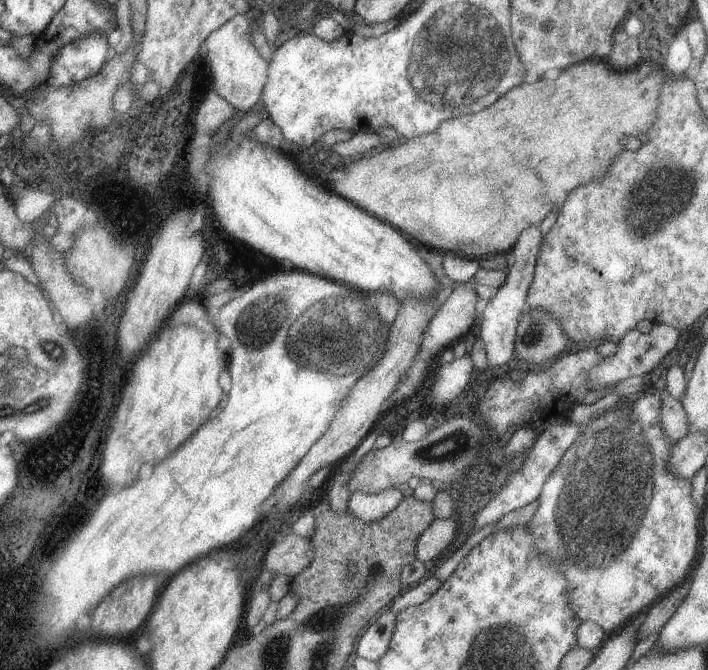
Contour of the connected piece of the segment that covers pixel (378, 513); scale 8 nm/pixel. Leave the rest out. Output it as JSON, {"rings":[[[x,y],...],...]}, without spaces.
{"rings":[[[386,488],[378,494],[364,494],[353,492],[347,502],[348,512],[356,518],[367,523],[382,520],[389,512],[392,512],[405,496],[401,488]]]}

